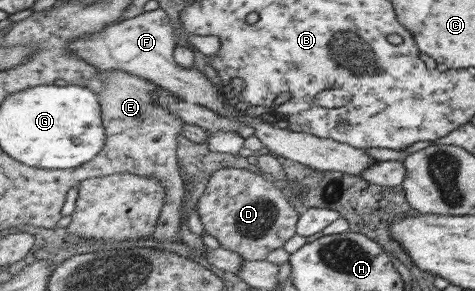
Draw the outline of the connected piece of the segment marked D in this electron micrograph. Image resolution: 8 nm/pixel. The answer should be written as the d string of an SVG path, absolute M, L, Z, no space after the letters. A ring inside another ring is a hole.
M225 167L212 176L200 201L198 214L207 234L216 238L220 246L235 252L245 261L265 261L269 253L281 248L281 245L296 233L295 205L261 175L250 169Z

